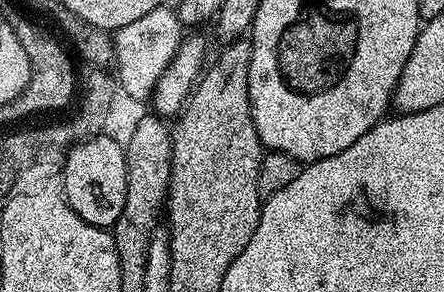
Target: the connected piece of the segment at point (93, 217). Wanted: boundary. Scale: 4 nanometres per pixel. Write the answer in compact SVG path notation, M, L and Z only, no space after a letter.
M107 136L86 138L77 142L66 153L66 162L60 171L62 191L71 208L93 226L113 227L114 222L124 212L124 196L128 192L128 172L126 171L126 152L121 141Z

